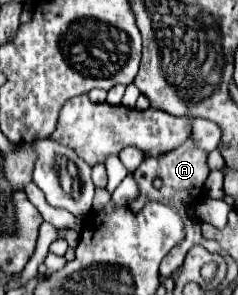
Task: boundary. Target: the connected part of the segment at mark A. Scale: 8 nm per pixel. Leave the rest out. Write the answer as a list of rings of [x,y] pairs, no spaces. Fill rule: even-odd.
[[[188,137],[180,147],[168,151],[168,153],[162,153],[158,157],[152,157],[152,155],[144,155],[144,161],[140,163],[140,167],[134,171],[134,181],[138,183],[138,197],[134,201],[128,203],[130,211],[138,213],[148,201],[152,199],[158,199],[158,201],[166,201],[166,203],[174,203],[174,207],[180,209],[182,213],[182,219],[186,223],[186,231],[188,231],[188,241],[184,241],[182,245],[174,247],[168,257],[164,257],[164,261],[160,263],[160,275],[168,277],[172,275],[184,261],[186,253],[194,247],[194,245],[202,245],[204,243],[204,237],[200,233],[200,221],[196,217],[196,205],[198,201],[204,197],[204,181],[208,179],[210,175],[210,167],[208,167],[208,153],[204,149],[200,149],[192,137]],[[154,177],[160,177],[164,181],[164,185],[160,189],[156,189],[152,185]]]

